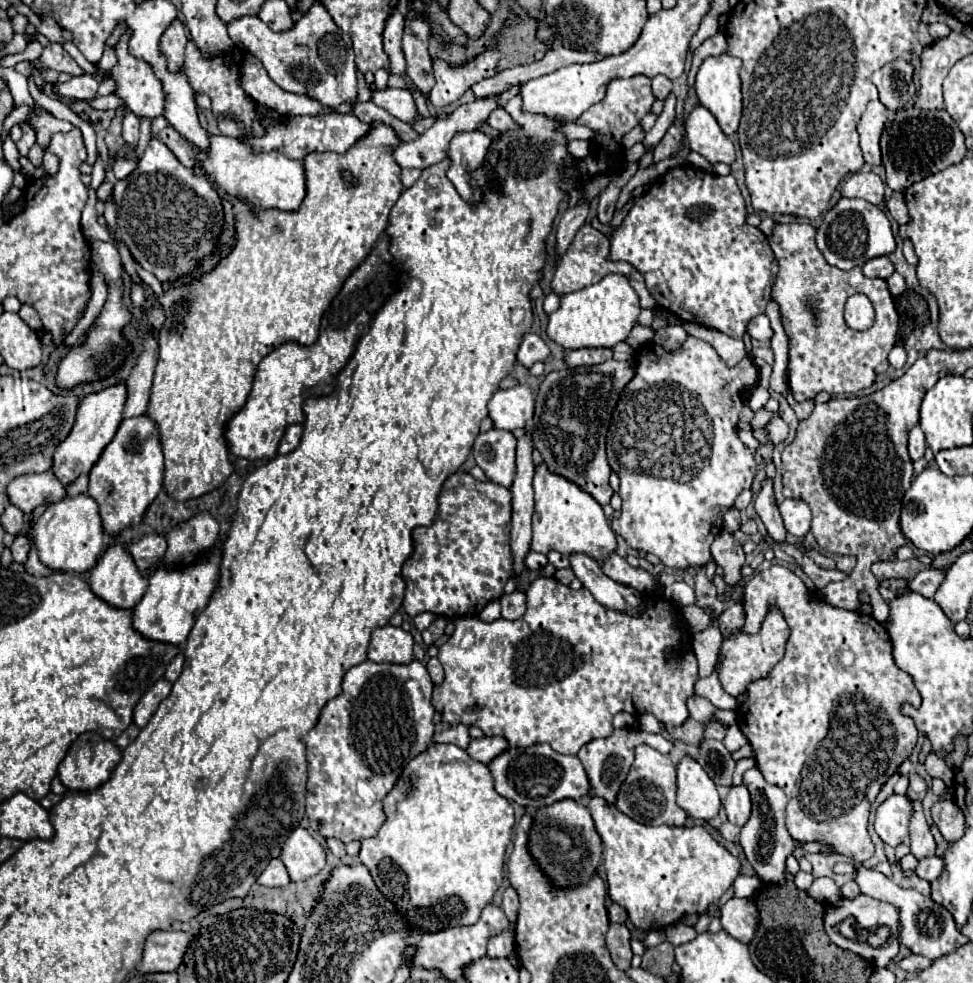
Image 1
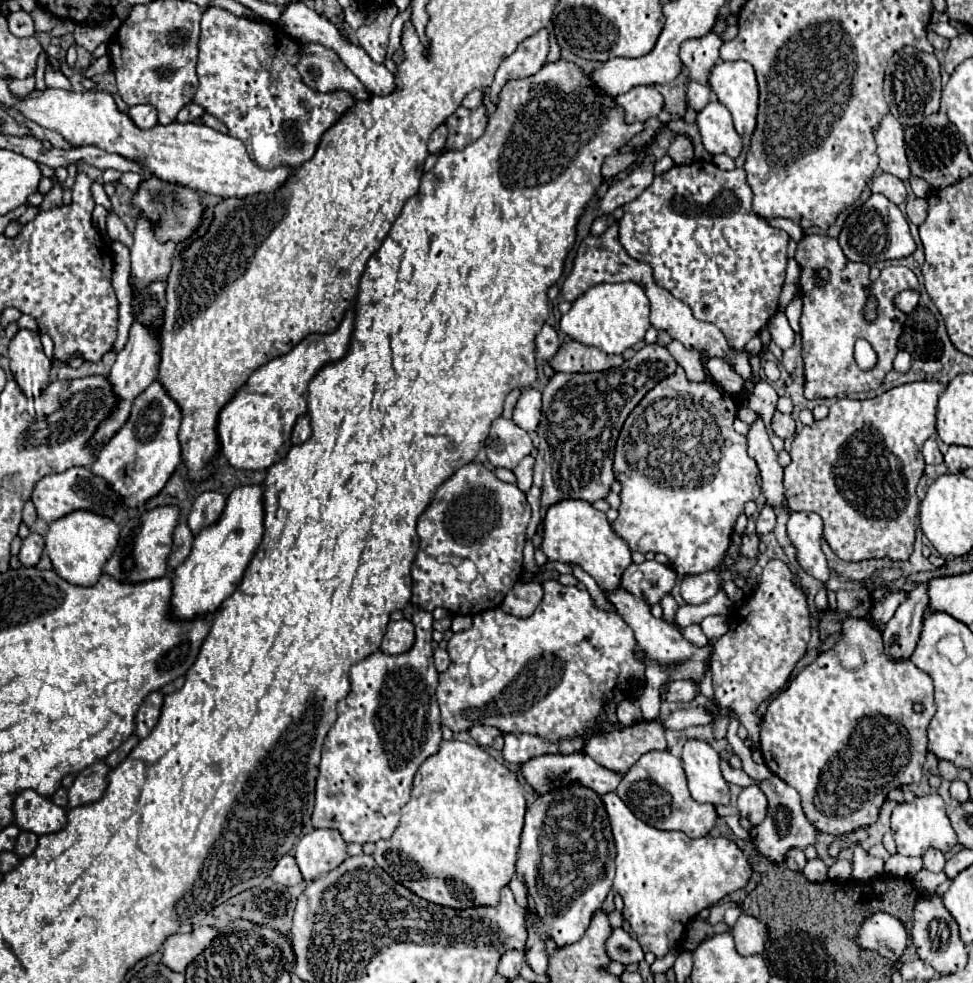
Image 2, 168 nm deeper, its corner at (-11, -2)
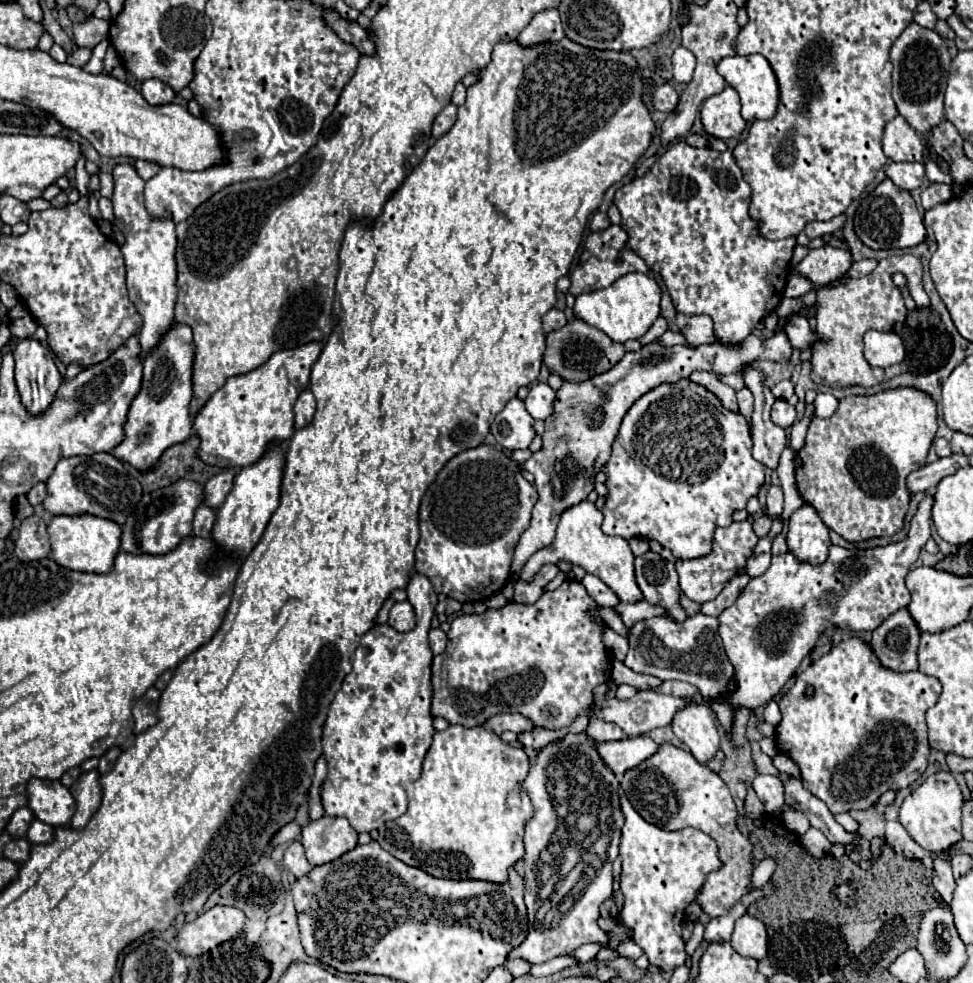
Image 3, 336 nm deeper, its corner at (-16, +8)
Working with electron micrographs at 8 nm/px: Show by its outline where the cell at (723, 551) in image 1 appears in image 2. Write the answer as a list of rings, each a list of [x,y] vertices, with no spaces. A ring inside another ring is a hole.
[[[745,534],[745,536],[741,536],[739,554],[745,556],[745,558],[757,558],[757,554],[759,554],[757,546],[759,546],[759,538],[757,538],[757,534]]]

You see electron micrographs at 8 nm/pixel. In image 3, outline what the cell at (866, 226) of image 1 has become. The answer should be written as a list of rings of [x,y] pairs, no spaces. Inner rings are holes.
[[[890,178],[880,182],[872,194],[868,194],[854,218],[854,230],[858,238],[874,248],[874,250],[888,250],[888,248],[912,248],[926,240],[926,228],[922,222],[922,216],[916,208],[916,202],[912,200],[908,190],[898,188]]]

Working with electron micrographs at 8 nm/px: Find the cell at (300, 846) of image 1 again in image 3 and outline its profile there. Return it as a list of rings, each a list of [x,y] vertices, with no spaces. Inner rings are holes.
[[[322,816],[302,828],[302,846],[312,866],[340,858],[358,844],[358,832],[346,818]]]

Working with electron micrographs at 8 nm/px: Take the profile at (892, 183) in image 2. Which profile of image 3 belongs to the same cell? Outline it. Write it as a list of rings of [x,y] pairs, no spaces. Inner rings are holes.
[[[892,162],[886,168],[886,176],[904,190],[914,190],[922,186],[924,164],[922,162]]]

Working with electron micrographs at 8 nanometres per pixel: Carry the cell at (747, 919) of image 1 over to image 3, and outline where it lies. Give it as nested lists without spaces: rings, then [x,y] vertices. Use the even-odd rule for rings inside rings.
[[[744,914],[734,924],[734,932],[732,932],[730,944],[740,956],[754,958],[754,960],[766,958],[768,938],[766,938],[764,924],[760,924],[760,920],[756,920],[756,918]]]

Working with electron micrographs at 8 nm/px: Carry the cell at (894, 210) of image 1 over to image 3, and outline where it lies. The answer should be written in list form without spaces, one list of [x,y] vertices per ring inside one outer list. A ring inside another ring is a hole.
[[[932,184],[922,192],[922,206],[924,206],[924,210],[930,210],[936,204],[944,204],[952,198],[954,198],[954,192],[948,184]]]

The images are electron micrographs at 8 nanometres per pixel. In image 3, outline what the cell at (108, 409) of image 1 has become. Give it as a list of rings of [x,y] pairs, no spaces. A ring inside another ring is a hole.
[[[120,162],[112,170],[114,178],[114,228],[122,232],[124,244],[120,246],[126,262],[126,284],[128,294],[144,324],[138,332],[142,346],[142,358],[160,342],[160,336],[170,328],[174,320],[174,304],[178,296],[176,288],[176,230],[172,218],[154,218],[144,206],[144,180],[138,176],[136,168],[128,162]]]

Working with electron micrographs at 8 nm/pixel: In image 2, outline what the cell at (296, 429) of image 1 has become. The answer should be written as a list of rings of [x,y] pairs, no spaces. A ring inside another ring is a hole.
[[[305,414],[305,416],[301,416],[301,418],[297,420],[297,424],[295,424],[295,428],[293,428],[291,444],[293,444],[293,446],[299,446],[299,444],[307,442],[309,436],[311,436],[311,420],[309,420],[309,416]]]

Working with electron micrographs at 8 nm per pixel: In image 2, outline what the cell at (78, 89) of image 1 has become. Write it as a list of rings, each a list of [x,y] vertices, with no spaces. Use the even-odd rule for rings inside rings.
[[[108,55],[102,56],[96,61],[101,62],[94,63],[87,70],[85,70],[85,72],[83,72],[83,76],[85,76],[85,78],[91,78],[93,74],[105,73],[111,70],[111,60]]]

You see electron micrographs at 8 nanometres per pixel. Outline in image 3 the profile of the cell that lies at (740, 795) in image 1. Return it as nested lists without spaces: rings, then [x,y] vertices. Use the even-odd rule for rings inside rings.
[[[760,774],[754,780],[754,792],[758,794],[758,798],[762,800],[766,812],[770,814],[780,814],[782,806],[784,806],[784,784],[778,776],[766,776]]]

